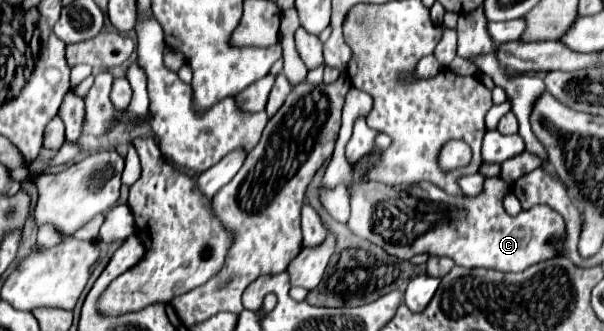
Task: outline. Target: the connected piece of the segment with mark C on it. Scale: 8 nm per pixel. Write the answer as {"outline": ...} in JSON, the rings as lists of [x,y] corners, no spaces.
{"outline":[[[485,178],[483,190],[477,196],[451,196],[451,194],[443,192],[439,186],[435,186],[431,182],[419,182],[419,184],[411,184],[411,186],[389,186],[389,184],[383,184],[383,182],[367,182],[363,186],[355,186],[353,192],[351,192],[351,216],[349,216],[347,226],[359,238],[365,238],[365,240],[381,246],[387,254],[391,254],[395,258],[401,258],[401,260],[411,260],[417,254],[429,254],[429,256],[449,256],[457,266],[465,266],[465,268],[493,268],[493,270],[499,270],[499,272],[523,272],[525,268],[529,268],[529,266],[533,266],[537,262],[543,262],[543,260],[549,260],[553,256],[559,256],[549,240],[551,238],[561,238],[565,234],[563,216],[559,212],[551,210],[549,206],[533,206],[529,212],[521,212],[517,216],[509,216],[503,210],[503,192],[497,192],[497,180],[501,180],[501,178]]]}

